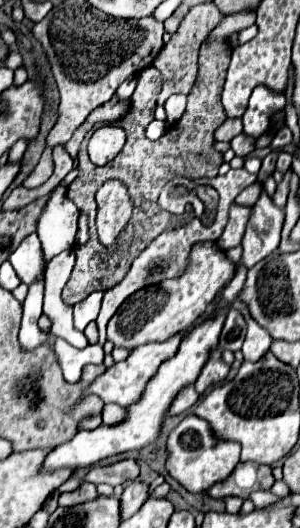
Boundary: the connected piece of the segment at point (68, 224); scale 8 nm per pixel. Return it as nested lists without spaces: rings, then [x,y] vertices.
[[[55,188],[45,212],[39,218],[37,234],[41,238],[41,246],[45,250],[45,260],[49,262],[53,256],[63,250],[73,248],[77,236],[77,206],[65,196],[65,188]]]

